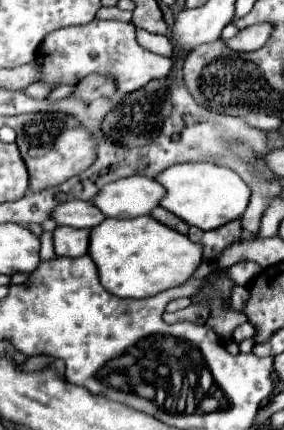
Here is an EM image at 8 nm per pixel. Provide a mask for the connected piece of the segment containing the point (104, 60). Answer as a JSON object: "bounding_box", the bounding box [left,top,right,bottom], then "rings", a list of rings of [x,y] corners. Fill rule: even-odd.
{"bounding_box":[38,21,172,93],"rings":[[[90,21],[86,25],[62,27],[40,43],[38,63],[42,67],[42,81],[50,83],[78,83],[90,73],[112,75],[118,89],[124,93],[138,91],[146,83],[166,77],[172,71],[172,59],[146,51],[136,41],[136,27],[126,21]]]}

